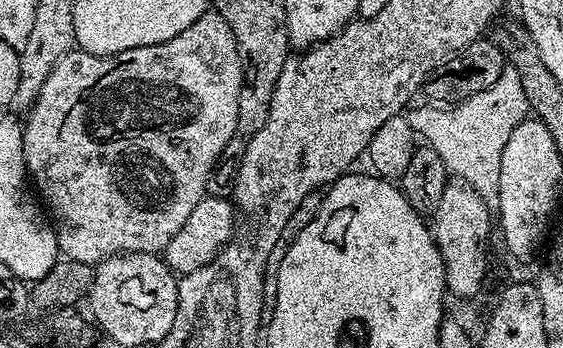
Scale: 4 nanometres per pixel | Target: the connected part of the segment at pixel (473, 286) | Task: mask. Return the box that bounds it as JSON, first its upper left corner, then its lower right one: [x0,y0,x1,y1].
[431,180,491,298]

